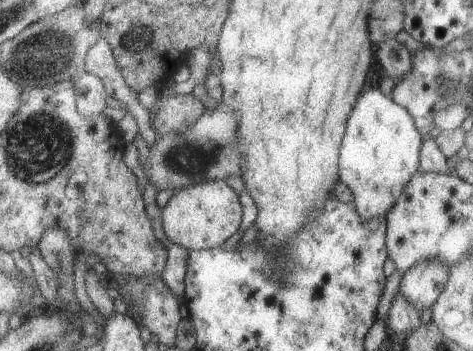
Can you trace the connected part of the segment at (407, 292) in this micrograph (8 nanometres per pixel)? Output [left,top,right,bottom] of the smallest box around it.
[399,260,450,312]

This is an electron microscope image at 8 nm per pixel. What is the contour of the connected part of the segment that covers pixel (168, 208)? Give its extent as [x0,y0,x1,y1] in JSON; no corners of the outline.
[162,180,242,251]

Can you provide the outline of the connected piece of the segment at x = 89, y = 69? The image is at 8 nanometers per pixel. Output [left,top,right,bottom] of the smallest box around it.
[83,36,138,108]

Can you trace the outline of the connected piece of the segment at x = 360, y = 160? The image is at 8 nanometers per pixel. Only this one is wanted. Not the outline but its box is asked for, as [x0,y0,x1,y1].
[340,82,423,222]

